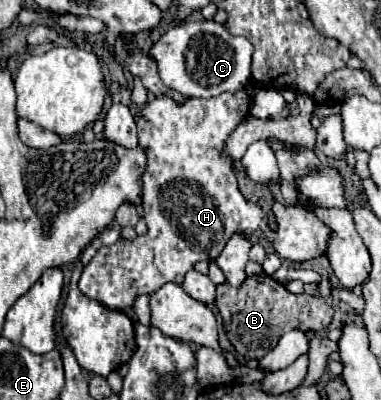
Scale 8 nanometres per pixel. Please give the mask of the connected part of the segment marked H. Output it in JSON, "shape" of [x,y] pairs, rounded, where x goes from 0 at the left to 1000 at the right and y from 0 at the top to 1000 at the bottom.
{"shape":[[[646,225],[588,230],[562,245],[488,245],[488,255],[457,255],[436,240],[409,240],[383,255],[367,275],[362,295],[362,370],[383,380],[383,420],[373,435],[373,515],[383,520],[383,560],[388,580],[352,600],[315,595],[294,615],[268,615],[236,660],[220,670],[210,695],[210,725],[257,750],[262,760],[304,775],[336,775],[357,740],[404,735],[436,705],[478,705],[488,680],[509,670],[525,650],[567,650],[588,625],[593,605],[609,585],[635,585],[646,595],[698,595],[714,620],[751,650],[803,655],[819,650],[856,625],[856,600],[866,590],[866,570],[840,555],[819,530],[782,515],[740,515],[724,505],[724,575],[709,570],[703,535],[635,490],[625,475],[619,435],[609,425],[609,405],[593,390],[593,350],[614,330],[614,320],[651,290],[656,235]]]}

